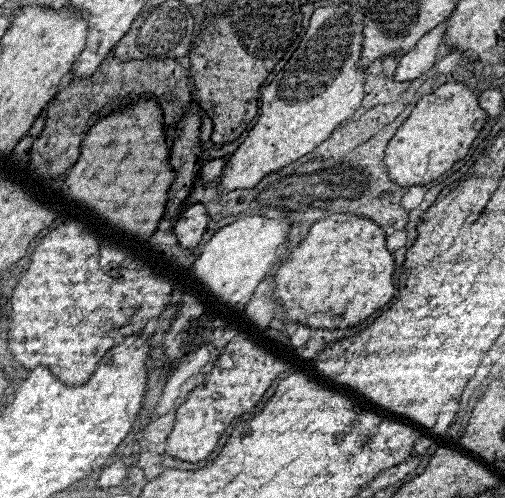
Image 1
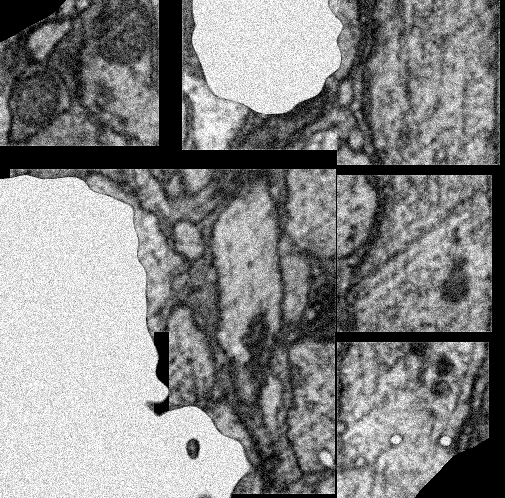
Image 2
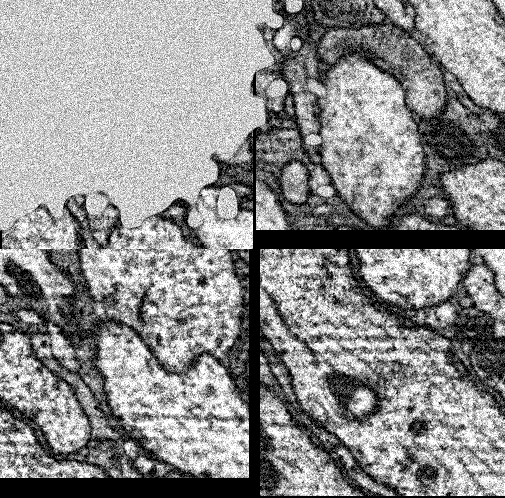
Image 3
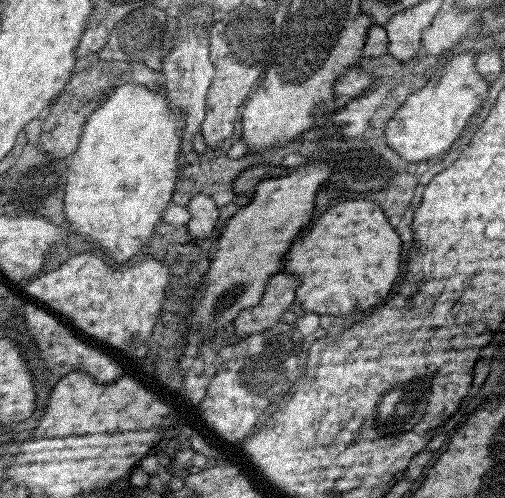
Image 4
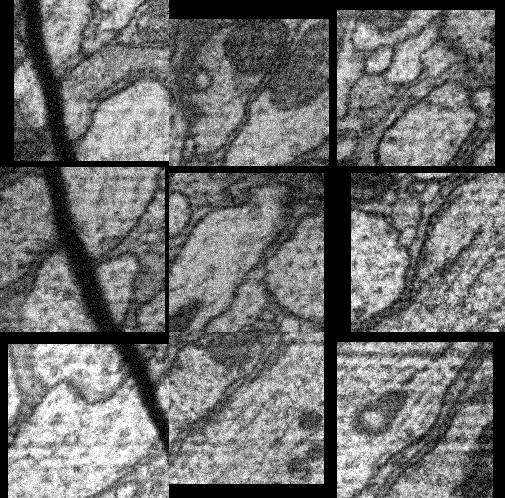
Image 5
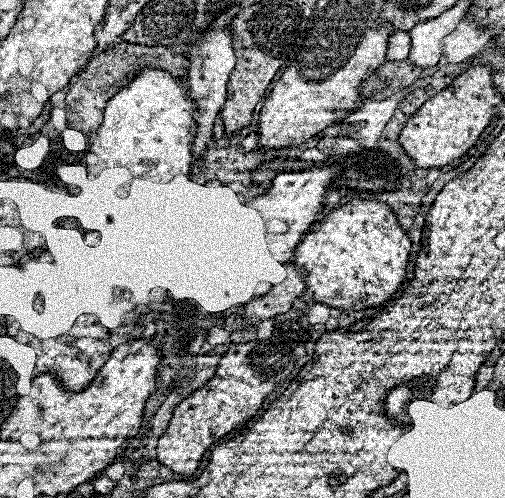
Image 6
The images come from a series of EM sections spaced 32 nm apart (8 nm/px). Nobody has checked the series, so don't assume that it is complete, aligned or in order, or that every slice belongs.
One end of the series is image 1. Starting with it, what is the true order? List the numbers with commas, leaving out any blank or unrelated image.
1, 2, 5, 3, 6, 4

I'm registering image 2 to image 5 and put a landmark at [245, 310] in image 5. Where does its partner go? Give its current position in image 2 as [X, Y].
[300, 278]

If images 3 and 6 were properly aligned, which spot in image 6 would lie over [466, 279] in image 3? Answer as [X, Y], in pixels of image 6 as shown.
[297, 282]

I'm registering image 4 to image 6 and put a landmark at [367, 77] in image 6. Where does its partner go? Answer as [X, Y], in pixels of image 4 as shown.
[346, 77]

